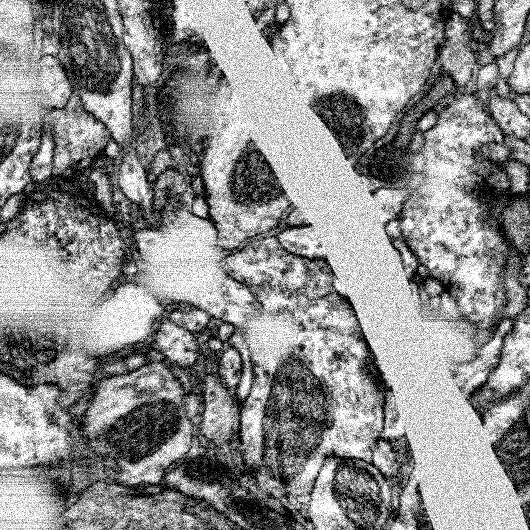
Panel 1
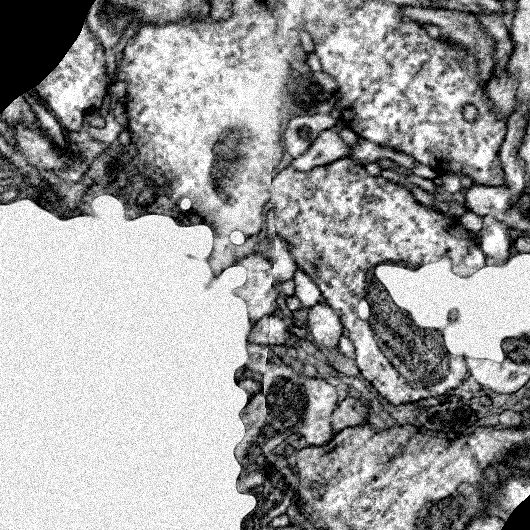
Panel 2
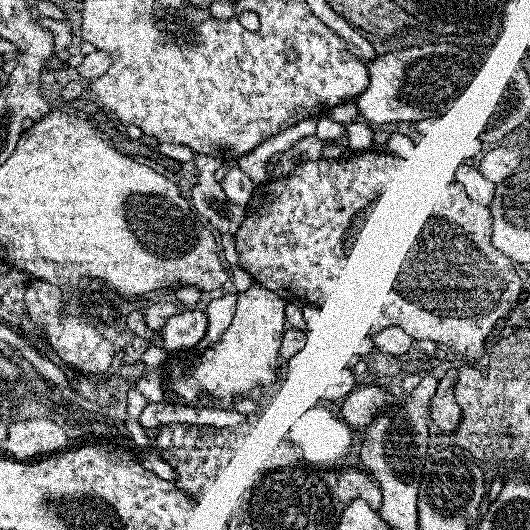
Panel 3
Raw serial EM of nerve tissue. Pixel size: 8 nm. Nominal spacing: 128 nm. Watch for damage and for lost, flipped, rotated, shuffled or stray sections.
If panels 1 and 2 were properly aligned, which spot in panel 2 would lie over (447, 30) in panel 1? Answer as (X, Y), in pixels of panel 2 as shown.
(267, 8)

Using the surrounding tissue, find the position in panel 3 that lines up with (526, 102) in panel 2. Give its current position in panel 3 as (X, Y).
(318, 6)

